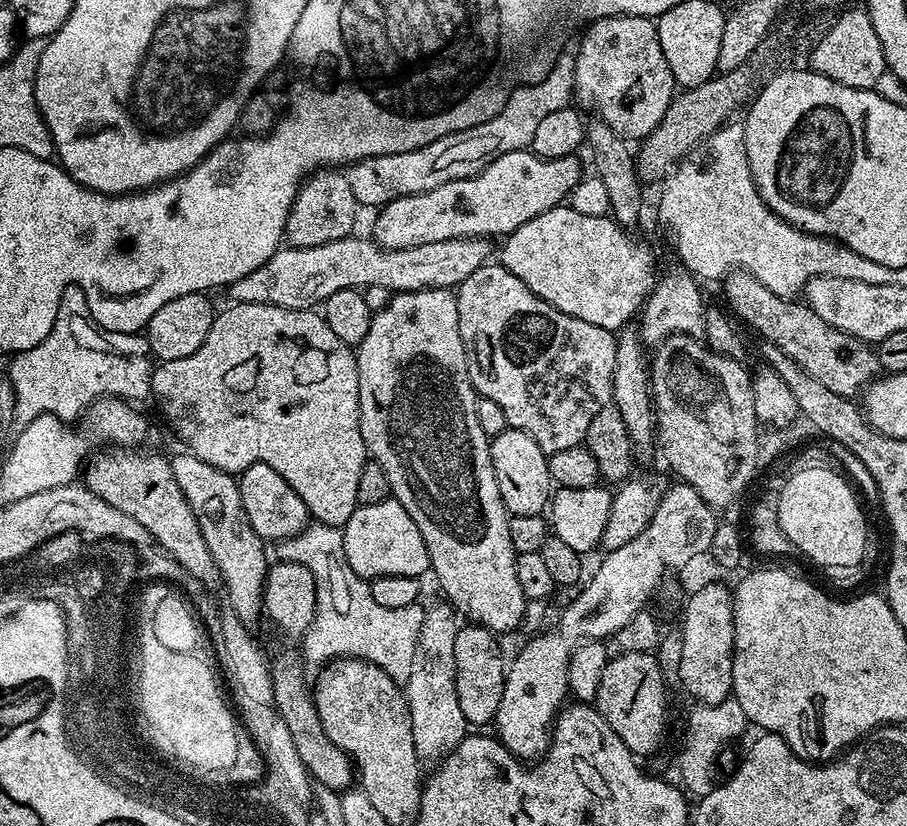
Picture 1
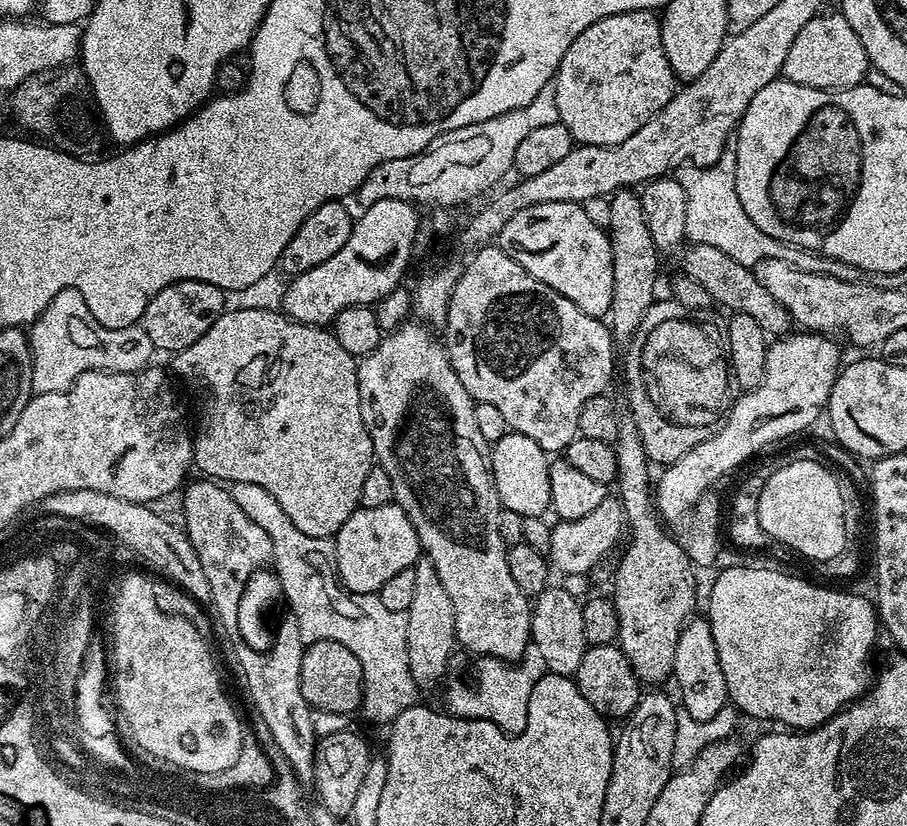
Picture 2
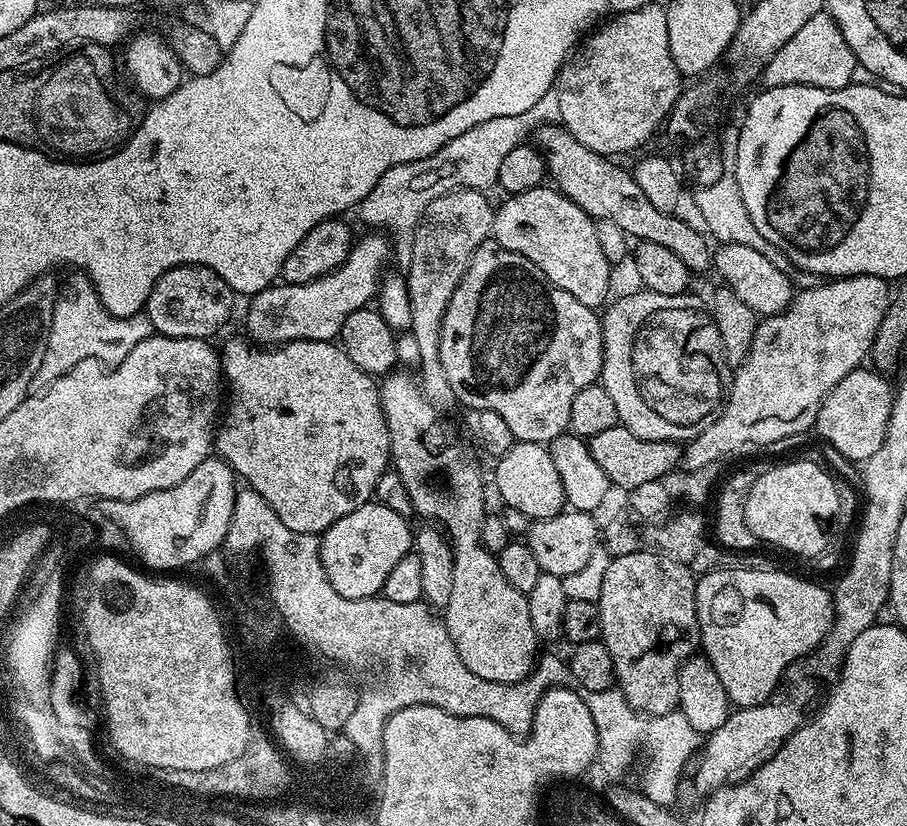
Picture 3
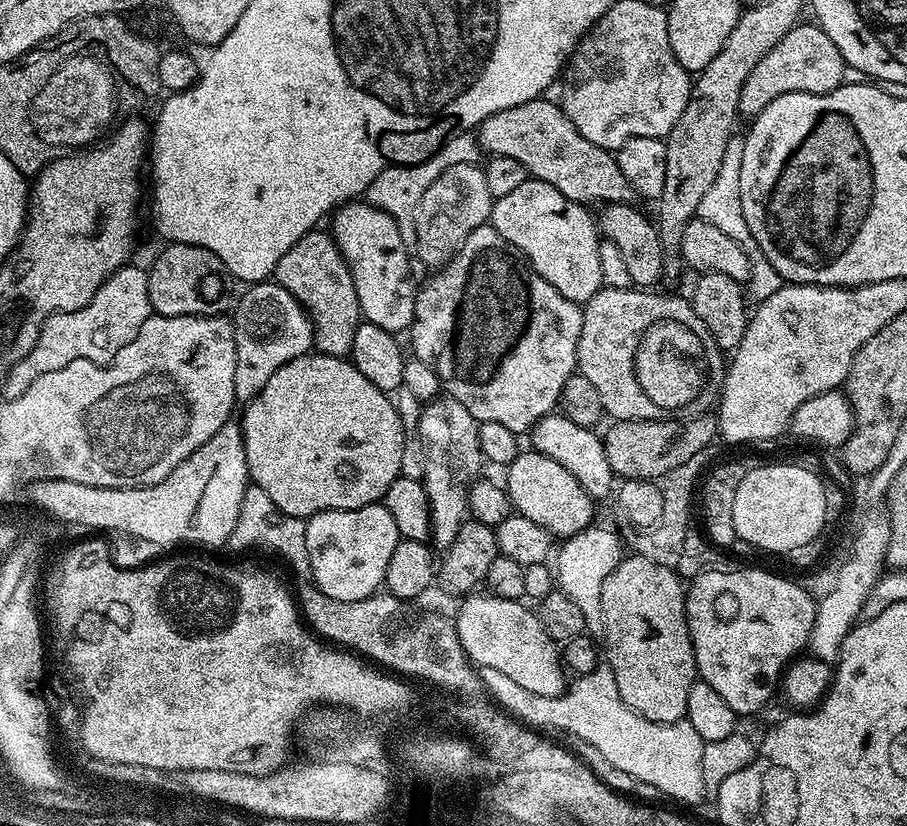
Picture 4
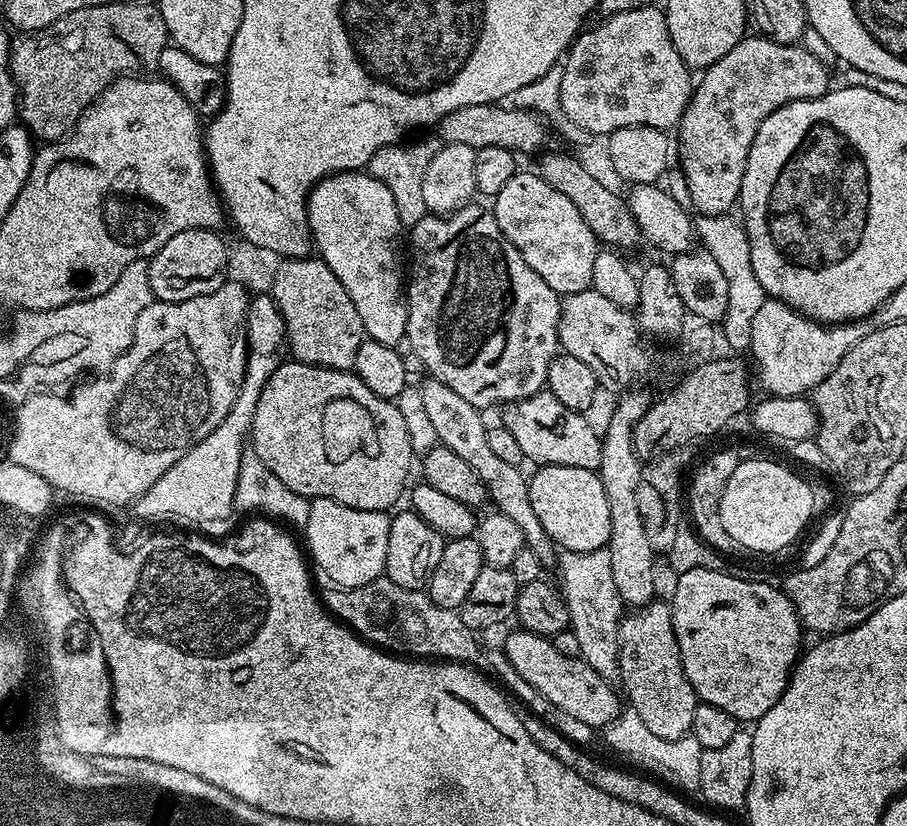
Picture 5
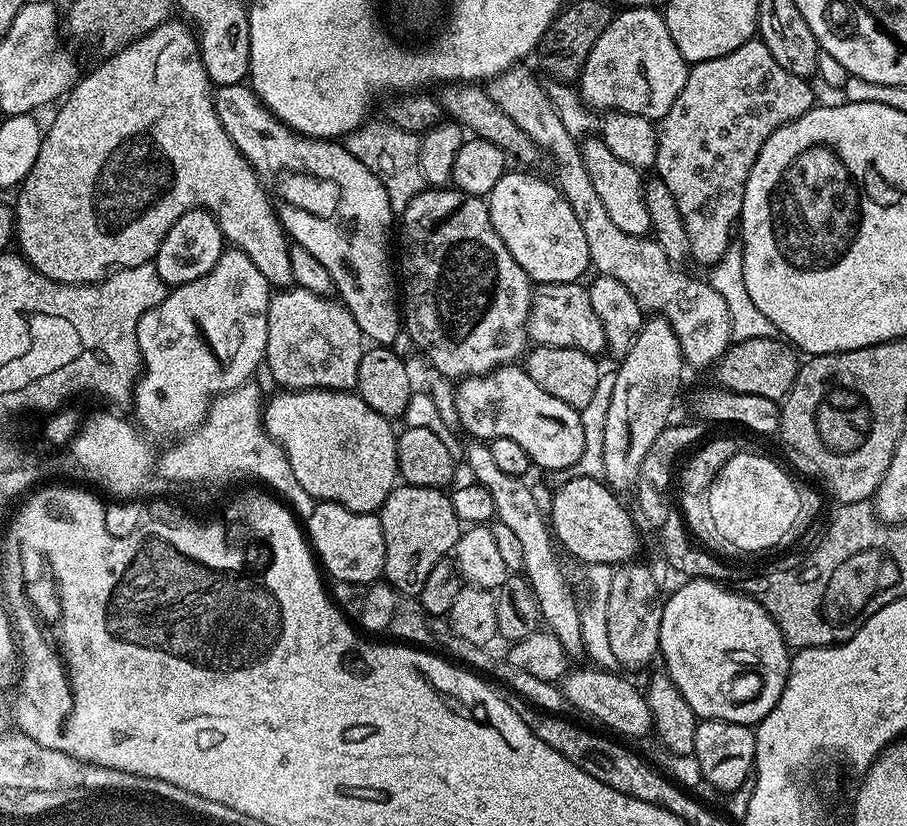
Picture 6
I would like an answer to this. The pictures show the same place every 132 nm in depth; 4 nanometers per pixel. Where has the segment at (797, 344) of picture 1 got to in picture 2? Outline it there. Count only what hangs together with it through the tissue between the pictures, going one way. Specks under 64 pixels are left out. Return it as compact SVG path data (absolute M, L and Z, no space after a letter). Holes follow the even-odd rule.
M689 243L683 252L683 275L694 278L694 282L702 285L717 305L721 304L722 307L728 308L729 313L750 314L750 318L754 318L754 322L758 322L758 326L762 326L762 330L770 338L779 338L793 327L792 317L788 311L771 297L766 286L762 286L762 282L758 282L755 271L749 265L734 262L730 254L705 244Z

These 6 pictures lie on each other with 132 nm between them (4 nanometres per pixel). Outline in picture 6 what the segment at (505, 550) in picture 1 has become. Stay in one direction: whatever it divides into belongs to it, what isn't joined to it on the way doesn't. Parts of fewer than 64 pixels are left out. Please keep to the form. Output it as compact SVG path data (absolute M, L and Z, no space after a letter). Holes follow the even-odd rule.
M595 666L573 667L563 677L562 689L571 707L577 712L589 712L596 720L601 720L608 728L613 728L620 736L644 736L653 731L652 715L648 709L645 693L640 692L616 670L605 670Z

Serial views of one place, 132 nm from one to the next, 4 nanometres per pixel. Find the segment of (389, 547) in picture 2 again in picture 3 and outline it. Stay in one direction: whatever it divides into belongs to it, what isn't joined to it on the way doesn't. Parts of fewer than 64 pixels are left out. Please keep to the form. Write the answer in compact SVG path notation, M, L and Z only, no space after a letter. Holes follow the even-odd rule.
M375 502L363 504L358 510L346 514L346 518L338 518L338 522L331 524L320 536L320 561L326 578L330 578L330 586L334 586L334 590L342 594L342 598L351 600L361 600L383 593L390 570L394 570L396 563L413 551L414 532L413 529L408 529L408 523L402 514L394 514L394 510L386 510L386 506Z

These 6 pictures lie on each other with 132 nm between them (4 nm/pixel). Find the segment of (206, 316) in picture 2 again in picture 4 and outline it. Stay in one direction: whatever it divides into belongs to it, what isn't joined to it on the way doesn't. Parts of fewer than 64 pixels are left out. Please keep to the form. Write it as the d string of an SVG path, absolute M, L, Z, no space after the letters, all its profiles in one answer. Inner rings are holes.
M169 243L165 248L168 249L153 262L152 268L147 269L150 302L155 315L218 316L227 313L233 307L234 295L232 296L231 288L233 285L230 283L226 266L222 266L218 254L210 254L210 250L206 250L202 246L190 246L189 244Z

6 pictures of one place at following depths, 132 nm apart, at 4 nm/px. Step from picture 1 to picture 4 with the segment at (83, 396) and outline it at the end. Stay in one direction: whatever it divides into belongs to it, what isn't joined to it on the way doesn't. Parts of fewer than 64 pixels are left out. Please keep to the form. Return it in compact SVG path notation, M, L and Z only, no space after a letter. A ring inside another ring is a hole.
M142 267L119 268L108 281L90 298L86 306L73 312L56 312L44 321L42 330L38 334L38 342L22 362L18 362L8 371L6 382L2 385L4 400L18 398L44 372L65 368L70 362L78 358L93 360L95 364L107 365L142 330L142 322L153 315L148 289L148 273Z

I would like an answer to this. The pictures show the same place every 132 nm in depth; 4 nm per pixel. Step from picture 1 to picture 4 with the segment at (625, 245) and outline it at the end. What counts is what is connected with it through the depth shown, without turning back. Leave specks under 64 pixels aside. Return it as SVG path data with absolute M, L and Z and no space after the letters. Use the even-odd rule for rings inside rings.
M530 178L510 194L493 199L490 223L558 294L583 306L604 284L598 262L602 237L593 213L591 216L588 212L591 211L585 205L566 198L554 186Z

